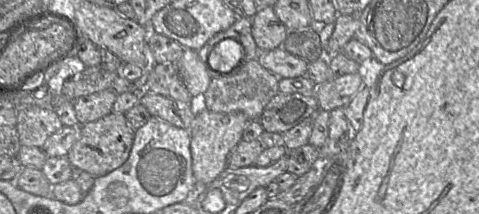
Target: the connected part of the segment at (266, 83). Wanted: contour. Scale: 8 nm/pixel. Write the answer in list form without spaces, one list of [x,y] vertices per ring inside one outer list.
[[[257,60],[247,61],[227,74],[232,75],[212,78],[200,100],[200,105],[212,112],[242,112],[249,120],[259,121],[267,103],[279,93],[278,81],[280,78],[263,68]]]

